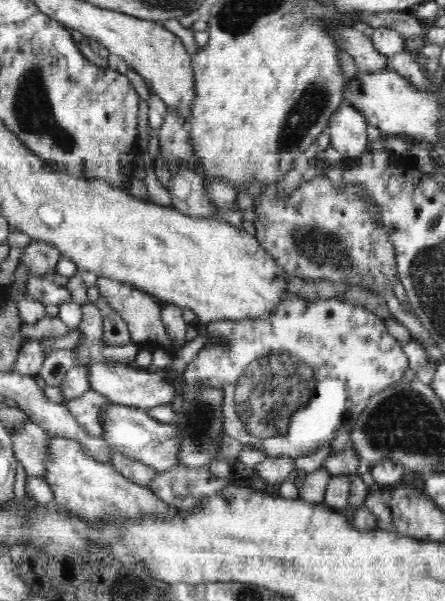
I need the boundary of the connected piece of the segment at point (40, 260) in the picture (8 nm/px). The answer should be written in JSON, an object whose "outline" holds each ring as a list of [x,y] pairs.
{"outline":[[[33,241],[25,249],[22,261],[28,268],[29,276],[47,276],[53,274],[61,253],[57,248],[45,242]]]}

